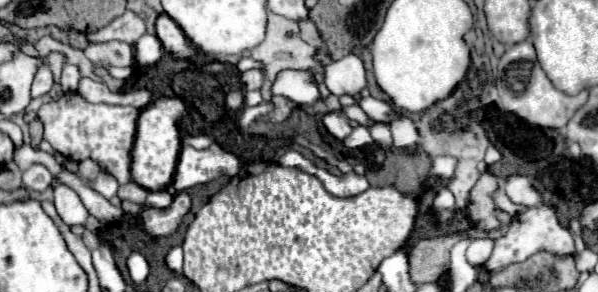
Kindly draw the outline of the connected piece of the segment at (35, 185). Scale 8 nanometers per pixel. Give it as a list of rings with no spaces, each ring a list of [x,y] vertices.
[[[33,164],[23,174],[23,186],[31,188],[31,190],[37,190],[37,192],[47,190],[51,186],[51,182],[53,182],[53,176],[43,164]]]

